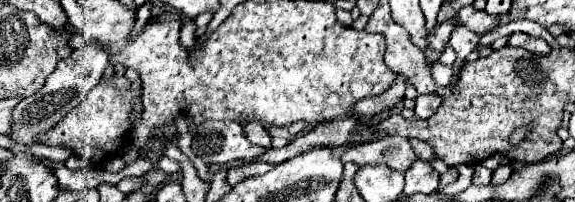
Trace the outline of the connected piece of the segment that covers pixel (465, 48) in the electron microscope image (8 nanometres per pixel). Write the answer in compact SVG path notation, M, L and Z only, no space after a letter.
M456 25L454 27L454 31L452 31L452 35L450 35L450 45L454 47L454 51L456 51L456 63L454 63L454 77L456 77L456 73L460 71L460 67L462 67L462 63L464 63L464 59L476 49L476 45L478 45L478 41L480 41L480 37L482 35L478 35L478 33L474 33L474 31L470 31L468 27L464 27L464 25Z

